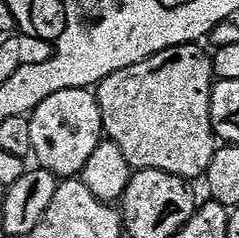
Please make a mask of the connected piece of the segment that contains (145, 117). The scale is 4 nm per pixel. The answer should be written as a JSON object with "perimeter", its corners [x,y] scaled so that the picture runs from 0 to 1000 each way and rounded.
{"perimeter":[[[833,181],[707,197],[556,282],[464,307],[406,361],[406,403],[423,450],[423,500],[444,588],[506,618],[523,668],[540,668],[552,714],[636,710],[690,718],[728,744],[845,748],[908,622],[900,555],[874,500],[874,416],[891,353],[883,239]]]}

